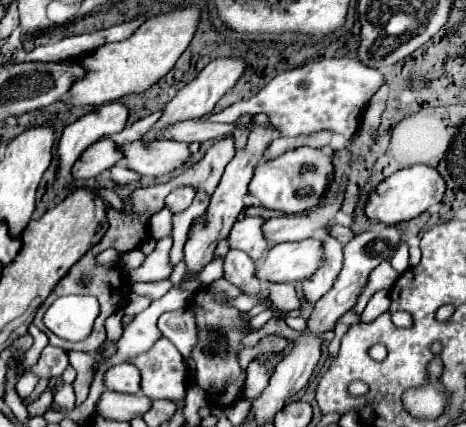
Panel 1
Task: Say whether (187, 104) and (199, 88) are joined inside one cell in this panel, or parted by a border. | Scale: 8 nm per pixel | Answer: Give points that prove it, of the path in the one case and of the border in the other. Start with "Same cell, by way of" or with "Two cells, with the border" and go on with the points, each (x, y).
Same cell, by way of (191, 95)

